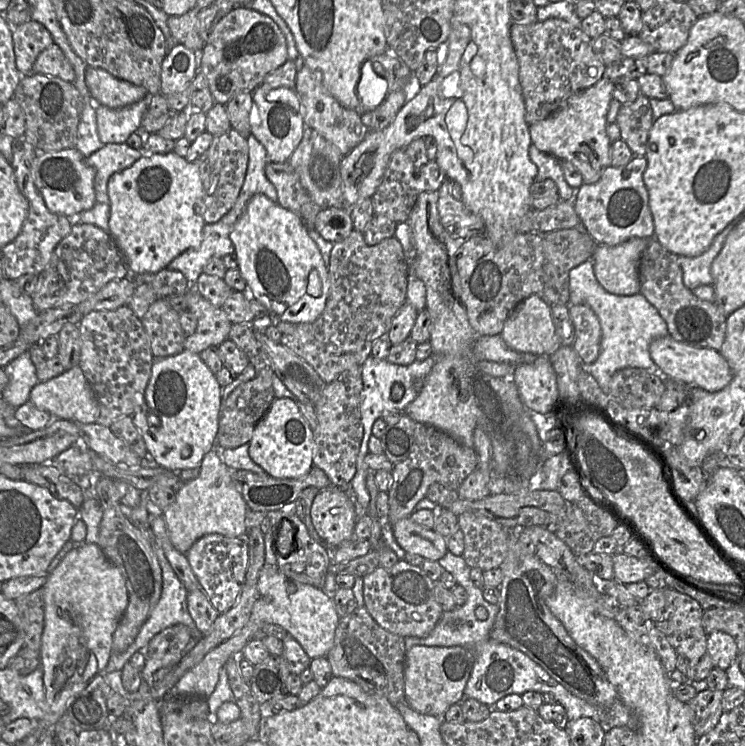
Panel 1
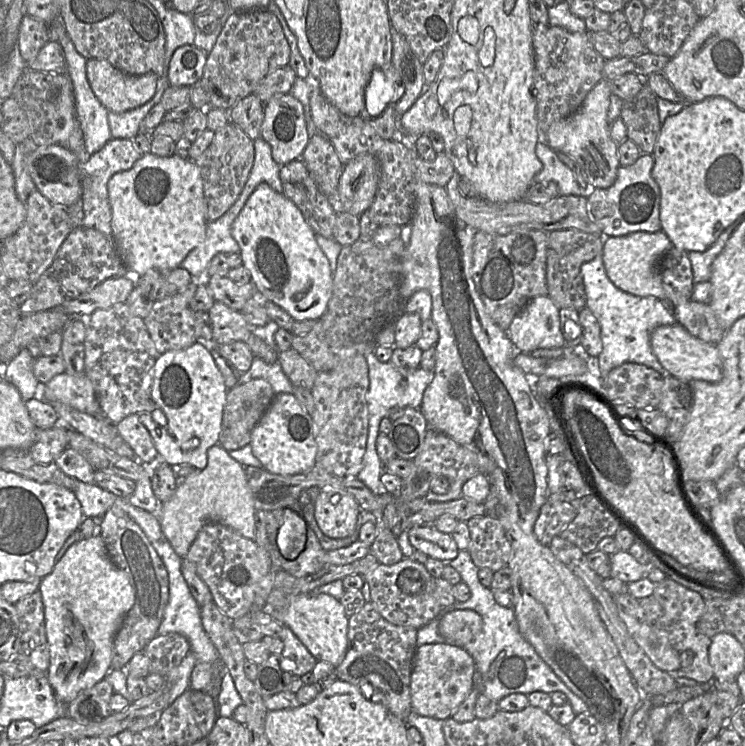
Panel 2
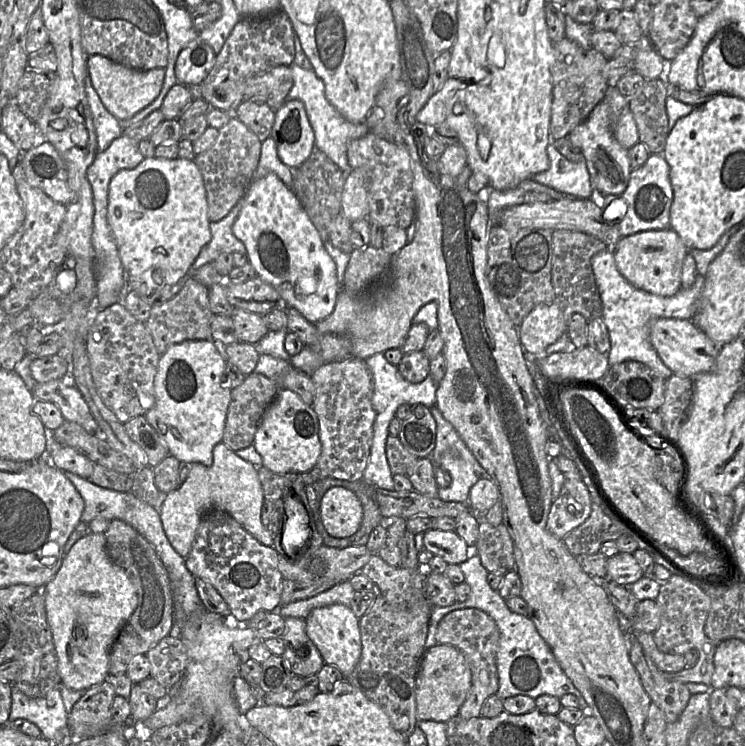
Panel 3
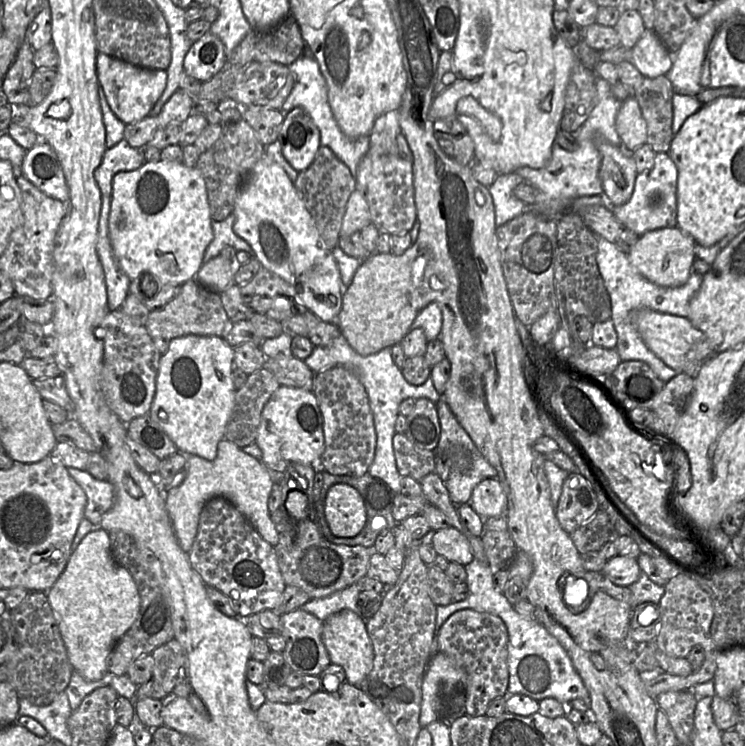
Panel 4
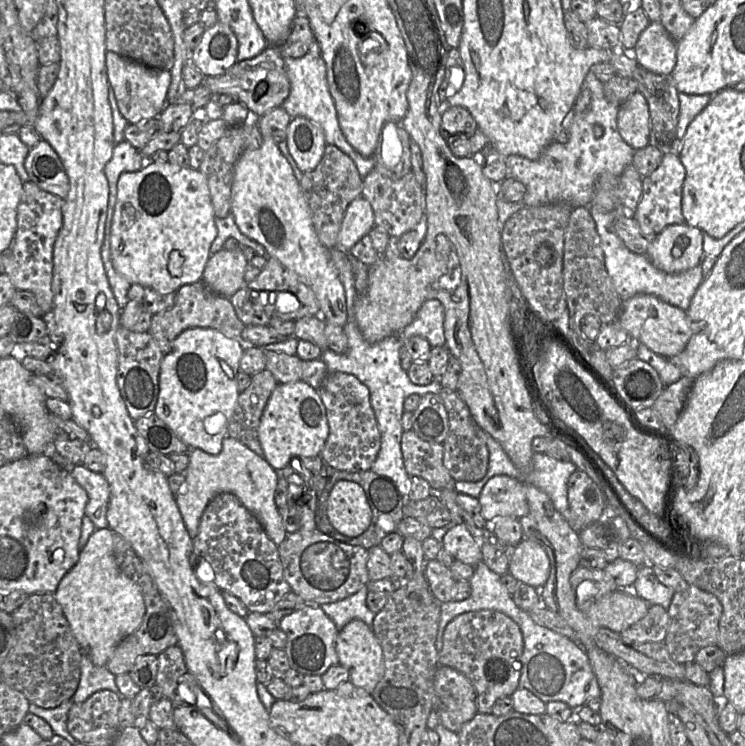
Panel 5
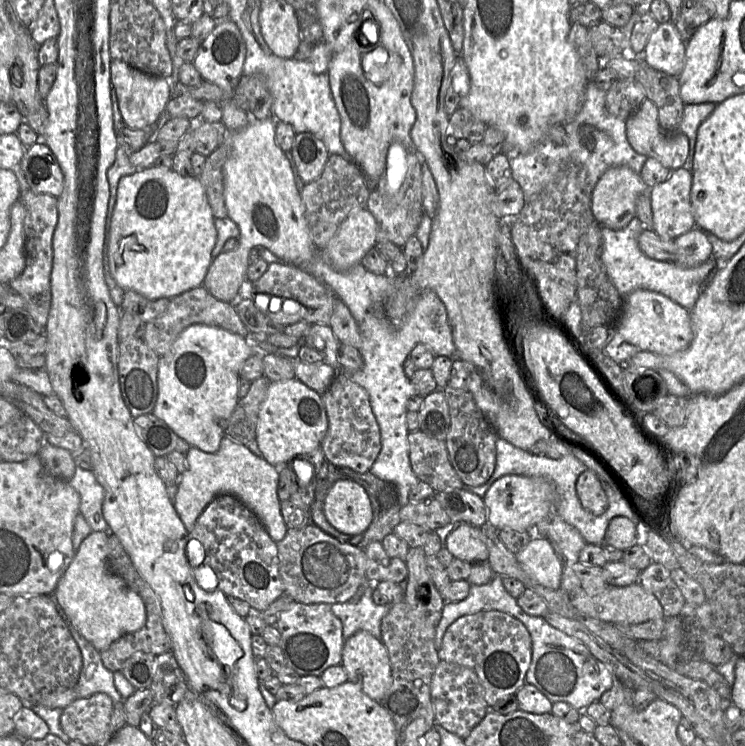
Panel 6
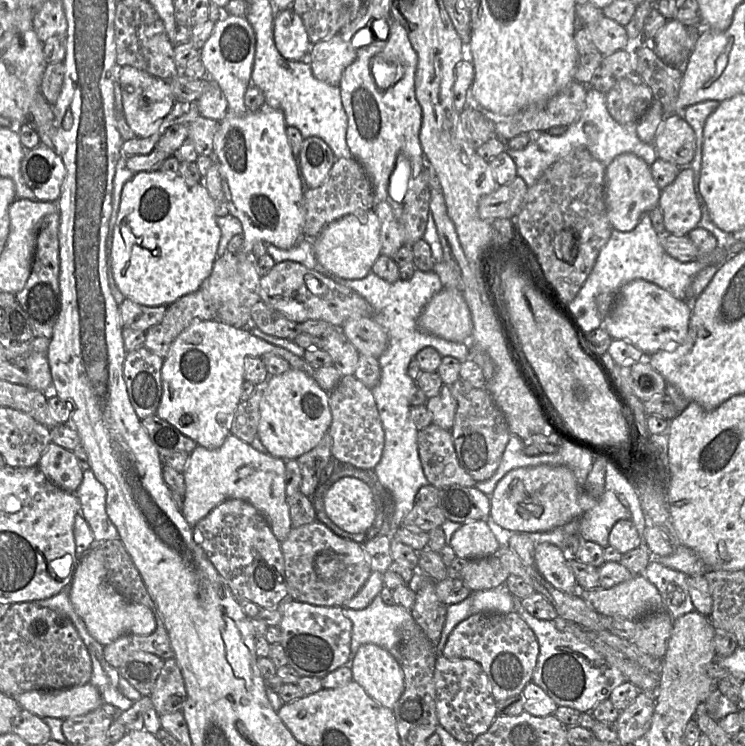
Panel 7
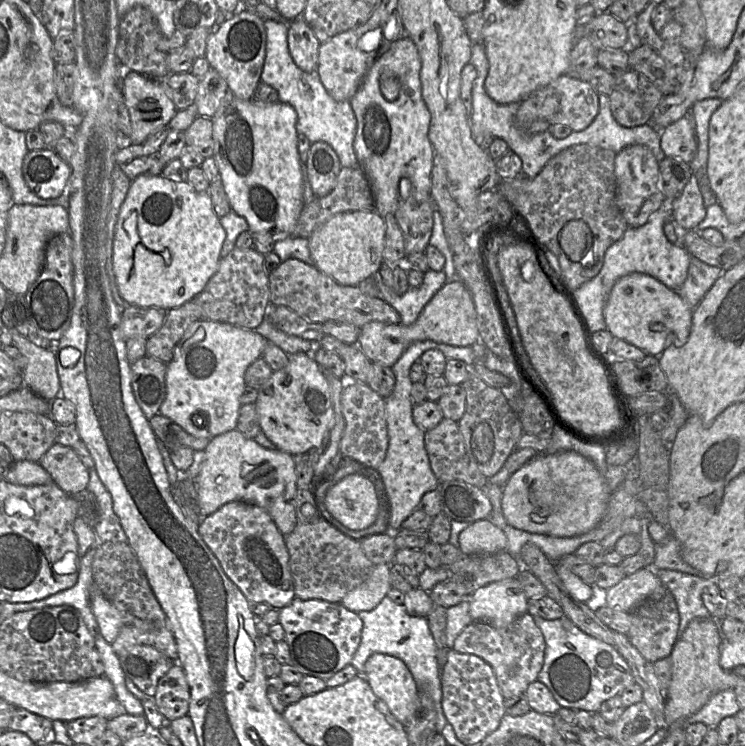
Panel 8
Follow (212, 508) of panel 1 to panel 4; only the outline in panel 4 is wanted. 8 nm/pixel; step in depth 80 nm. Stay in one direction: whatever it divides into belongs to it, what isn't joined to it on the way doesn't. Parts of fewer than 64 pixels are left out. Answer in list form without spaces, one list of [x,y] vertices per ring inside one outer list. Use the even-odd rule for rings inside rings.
[[[228,440],[218,444],[217,457],[208,461],[197,455],[187,455],[185,464],[187,476],[184,482],[165,492],[165,505],[173,530],[181,549],[189,553],[197,536],[200,513],[204,505],[214,497],[224,497],[244,515],[261,537],[275,547],[279,542],[279,533],[268,509],[268,499],[274,481],[269,468],[256,458],[246,454],[242,448]]]

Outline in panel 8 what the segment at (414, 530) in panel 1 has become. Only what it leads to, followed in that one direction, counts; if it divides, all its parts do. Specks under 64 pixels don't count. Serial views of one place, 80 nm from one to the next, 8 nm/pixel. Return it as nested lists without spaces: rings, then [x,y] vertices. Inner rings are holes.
[[[487,519],[471,523],[459,535],[459,549],[468,556],[495,554],[506,548],[506,534]]]

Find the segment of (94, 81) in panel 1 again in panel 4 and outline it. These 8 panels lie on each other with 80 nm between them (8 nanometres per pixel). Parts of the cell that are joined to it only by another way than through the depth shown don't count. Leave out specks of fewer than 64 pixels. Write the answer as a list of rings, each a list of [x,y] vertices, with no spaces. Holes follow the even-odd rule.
[[[100,52],[96,57],[96,71],[108,105],[117,118],[126,125],[149,116],[167,85],[166,70],[141,68]]]

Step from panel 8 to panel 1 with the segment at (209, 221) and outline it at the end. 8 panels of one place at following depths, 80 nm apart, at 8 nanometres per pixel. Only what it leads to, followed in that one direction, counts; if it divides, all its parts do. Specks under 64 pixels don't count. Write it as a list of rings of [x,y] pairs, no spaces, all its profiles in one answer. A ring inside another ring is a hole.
[[[174,151],[167,154],[145,154],[129,168],[112,174],[108,180],[107,191],[110,200],[108,232],[119,248],[131,275],[155,274],[161,269],[167,268],[170,262],[184,251],[197,248],[200,245],[205,225],[203,185],[198,166],[193,162],[188,162],[185,157],[177,155]]]

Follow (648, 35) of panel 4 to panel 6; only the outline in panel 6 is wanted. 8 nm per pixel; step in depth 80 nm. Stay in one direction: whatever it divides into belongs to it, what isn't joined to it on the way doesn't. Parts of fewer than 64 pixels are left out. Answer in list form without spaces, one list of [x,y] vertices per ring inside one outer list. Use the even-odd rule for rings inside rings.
[[[671,22],[659,24],[650,36],[643,57],[653,69],[679,77],[685,64],[686,42]]]

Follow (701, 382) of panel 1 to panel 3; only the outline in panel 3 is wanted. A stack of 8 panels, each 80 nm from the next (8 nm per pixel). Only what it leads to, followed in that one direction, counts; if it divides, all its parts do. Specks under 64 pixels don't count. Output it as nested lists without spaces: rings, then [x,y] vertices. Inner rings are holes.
[[[659,318],[652,322],[649,340],[663,363],[675,375],[693,377],[714,368],[719,346],[713,342],[692,320]]]

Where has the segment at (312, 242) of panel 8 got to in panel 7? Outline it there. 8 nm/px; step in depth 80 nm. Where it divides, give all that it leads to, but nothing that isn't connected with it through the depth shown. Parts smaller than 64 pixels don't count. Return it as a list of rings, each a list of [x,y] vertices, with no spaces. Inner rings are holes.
[[[373,210],[356,212],[331,222],[315,238],[310,239],[318,263],[332,275],[346,280],[357,280],[366,277],[372,272],[372,267],[382,254],[381,222]]]

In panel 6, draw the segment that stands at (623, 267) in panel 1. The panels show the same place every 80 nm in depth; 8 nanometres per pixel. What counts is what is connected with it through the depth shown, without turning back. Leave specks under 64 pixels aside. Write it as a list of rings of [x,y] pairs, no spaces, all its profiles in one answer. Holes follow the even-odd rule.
[[[696,226],[674,239],[677,254],[674,263],[682,267],[695,267],[706,262],[712,255],[712,245],[705,231]]]

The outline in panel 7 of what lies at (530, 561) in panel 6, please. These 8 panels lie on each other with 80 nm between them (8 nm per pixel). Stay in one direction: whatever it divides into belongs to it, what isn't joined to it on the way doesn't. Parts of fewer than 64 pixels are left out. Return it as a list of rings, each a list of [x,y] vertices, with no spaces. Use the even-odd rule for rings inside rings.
[[[551,543],[535,546],[534,561],[537,571],[556,589],[579,596],[582,588],[569,567],[568,558],[565,551]]]

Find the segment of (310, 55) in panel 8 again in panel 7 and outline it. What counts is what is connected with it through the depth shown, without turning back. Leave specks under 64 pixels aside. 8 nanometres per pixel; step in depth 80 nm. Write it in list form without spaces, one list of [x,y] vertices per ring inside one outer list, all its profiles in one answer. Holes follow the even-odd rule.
[[[292,8],[276,12],[273,37],[277,50],[286,60],[306,61],[310,65],[312,44],[301,18]]]

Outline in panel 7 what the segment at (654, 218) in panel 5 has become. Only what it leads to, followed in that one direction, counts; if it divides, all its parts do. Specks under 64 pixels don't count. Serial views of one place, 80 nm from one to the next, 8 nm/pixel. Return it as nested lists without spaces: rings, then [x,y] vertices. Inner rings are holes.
[[[689,167],[681,170],[675,180],[661,190],[658,208],[663,215],[665,230],[684,236],[697,227],[702,211],[694,190],[694,173]]]

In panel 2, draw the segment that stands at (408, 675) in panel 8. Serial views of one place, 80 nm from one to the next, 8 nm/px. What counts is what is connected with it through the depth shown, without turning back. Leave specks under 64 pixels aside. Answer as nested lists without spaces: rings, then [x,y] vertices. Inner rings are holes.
[[[274,588],[269,594],[262,611],[270,614],[284,627],[290,628],[309,652],[317,659],[337,667],[344,660],[348,649],[349,617],[338,599],[328,594],[286,595]]]

